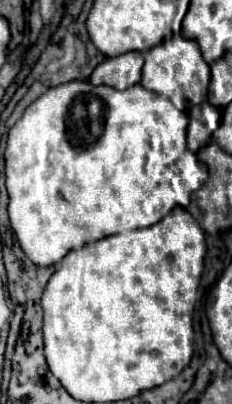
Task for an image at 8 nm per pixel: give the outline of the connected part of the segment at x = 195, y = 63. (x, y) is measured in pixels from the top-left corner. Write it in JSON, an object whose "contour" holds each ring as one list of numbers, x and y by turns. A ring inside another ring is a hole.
{"contour":[[175,35,161,45,155,45,145,53,143,65,143,79,141,85,157,95,163,95,175,103,177,109,187,109,189,105,197,105,207,101,207,87,209,87,209,65,201,57,197,41,185,39]]}

